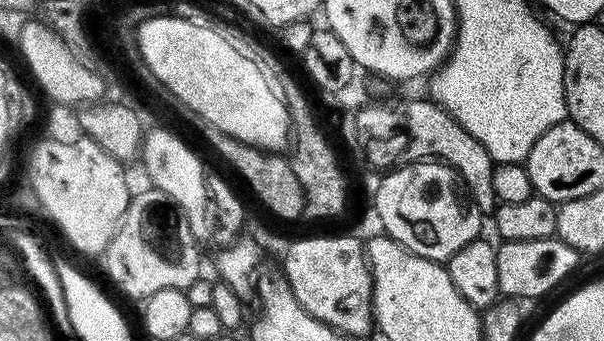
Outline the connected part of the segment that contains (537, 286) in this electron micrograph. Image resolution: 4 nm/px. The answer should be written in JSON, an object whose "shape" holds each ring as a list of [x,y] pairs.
{"shape":[[[557,236],[544,240],[516,240],[502,242],[496,252],[496,280],[499,295],[514,300],[522,298],[542,298],[549,290],[554,290],[578,266],[580,255]]]}

